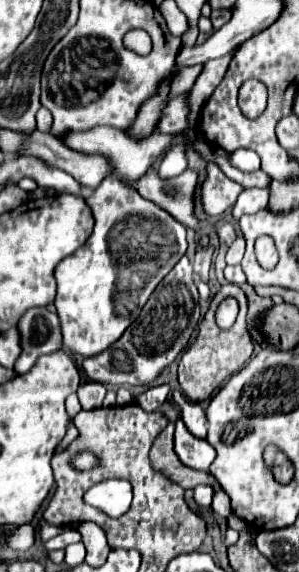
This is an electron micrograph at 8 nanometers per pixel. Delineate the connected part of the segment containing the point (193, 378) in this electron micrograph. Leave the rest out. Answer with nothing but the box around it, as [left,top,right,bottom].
[179,285,253,401]

